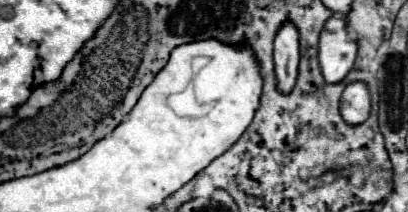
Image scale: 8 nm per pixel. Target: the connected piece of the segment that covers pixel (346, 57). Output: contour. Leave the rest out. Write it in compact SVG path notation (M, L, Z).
M345 17L327 19L319 37L319 63L327 83L339 83L351 71L357 55L357 43L349 37Z

